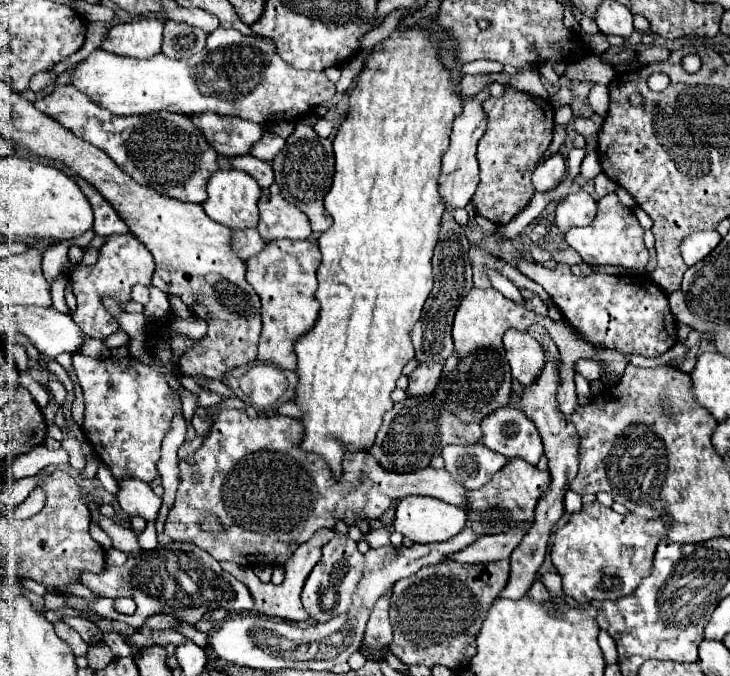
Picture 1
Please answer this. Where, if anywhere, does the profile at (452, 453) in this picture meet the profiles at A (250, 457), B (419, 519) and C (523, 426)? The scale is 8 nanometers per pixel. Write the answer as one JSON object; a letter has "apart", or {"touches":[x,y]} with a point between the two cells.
{"A":{"touches":[457,478]},"B":"apart","C":{"touches":[493,450]}}

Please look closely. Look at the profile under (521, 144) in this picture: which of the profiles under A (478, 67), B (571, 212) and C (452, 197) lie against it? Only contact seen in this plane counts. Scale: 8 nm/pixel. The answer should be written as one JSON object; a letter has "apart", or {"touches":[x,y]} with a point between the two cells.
{"A":"apart","B":"apart","C":{"touches":[476,151]}}

